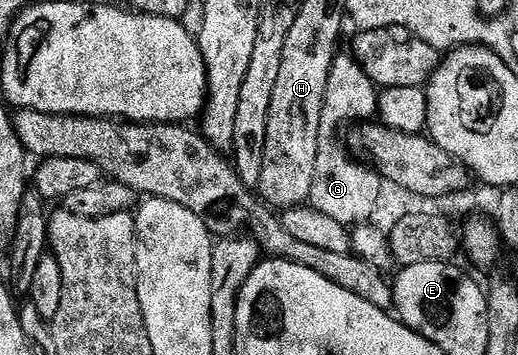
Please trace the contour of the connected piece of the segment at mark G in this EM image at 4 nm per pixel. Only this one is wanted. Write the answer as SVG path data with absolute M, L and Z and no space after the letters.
M350 53L336 54L333 68L329 72L329 84L325 84L317 168L313 168L313 188L309 204L317 212L337 220L337 224L348 228L370 223L374 219L371 217L379 206L379 197L383 194L385 182L379 177L378 170L352 155L341 134L339 138L339 126L350 127L352 124L366 123L374 119L378 112L379 90L375 82L369 80L369 76L365 76L363 66Z

